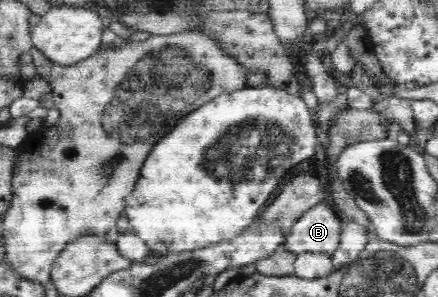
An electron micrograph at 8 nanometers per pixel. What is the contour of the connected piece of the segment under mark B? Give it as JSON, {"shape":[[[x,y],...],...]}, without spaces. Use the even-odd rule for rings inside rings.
{"shape":[[[329,202],[317,204],[291,227],[285,251],[296,254],[326,254],[331,258],[339,246],[340,222]]]}

